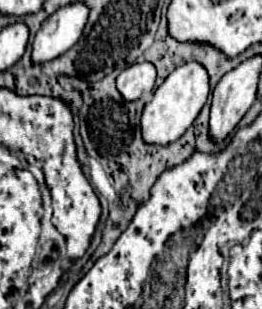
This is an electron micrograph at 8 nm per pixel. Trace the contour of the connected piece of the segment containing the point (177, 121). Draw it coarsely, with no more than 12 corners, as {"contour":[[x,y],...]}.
{"contour":[[200,63],[176,67],[146,103],[142,141],[180,139],[210,95]]}

